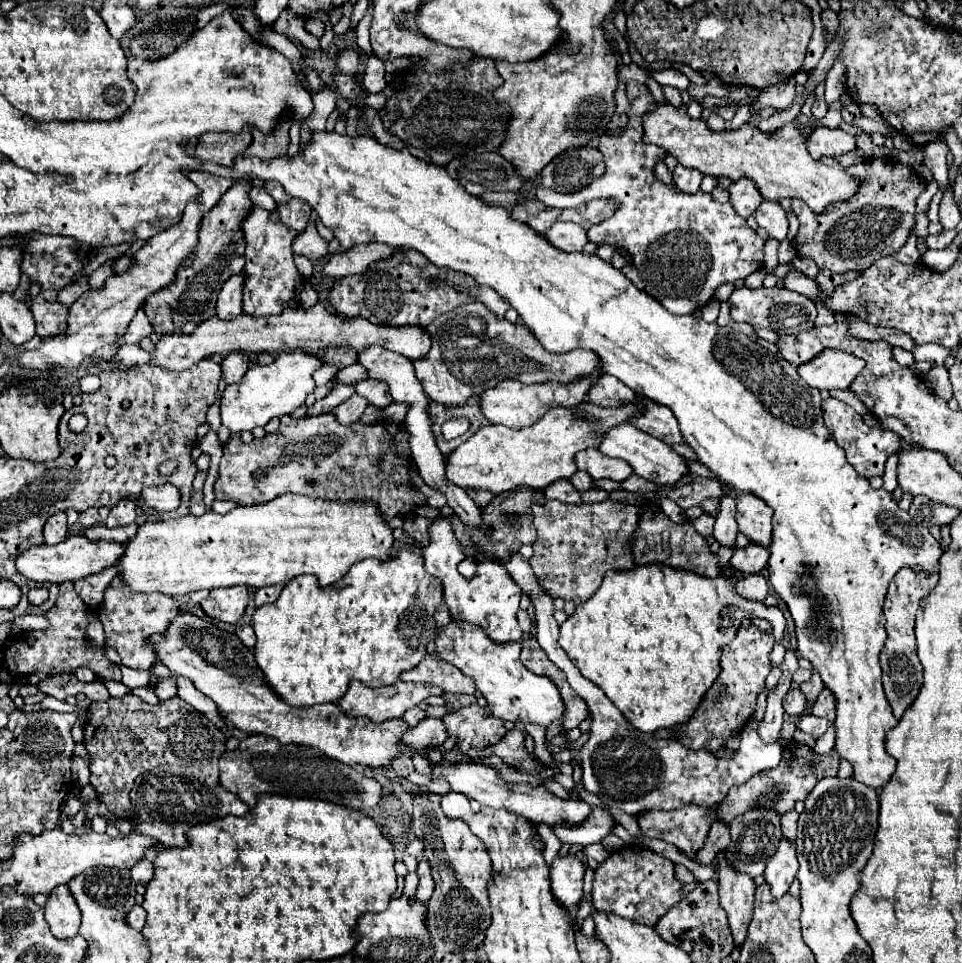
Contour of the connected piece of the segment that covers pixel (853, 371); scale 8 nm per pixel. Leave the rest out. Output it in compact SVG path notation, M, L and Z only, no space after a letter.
M823 350L817 358L797 368L799 376L817 390L847 390L865 362L839 350Z

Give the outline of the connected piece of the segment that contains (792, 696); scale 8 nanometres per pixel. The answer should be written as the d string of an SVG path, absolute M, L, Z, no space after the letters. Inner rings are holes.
M799 688L789 690L787 696L783 698L783 708L789 716L799 716L805 710L805 704L807 704L807 698Z

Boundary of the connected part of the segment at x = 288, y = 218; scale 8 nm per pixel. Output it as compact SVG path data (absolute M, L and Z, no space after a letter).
M289 200L289 204L283 204L279 210L279 218L295 230L303 230L309 222L311 216L311 206L303 200Z

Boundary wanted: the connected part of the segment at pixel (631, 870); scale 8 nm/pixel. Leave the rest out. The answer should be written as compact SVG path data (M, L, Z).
M625 848L613 852L599 868L593 878L593 908L597 912L617 914L633 922L655 926L659 918L667 914L671 906L681 900L681 882L675 878L673 862L645 848Z

